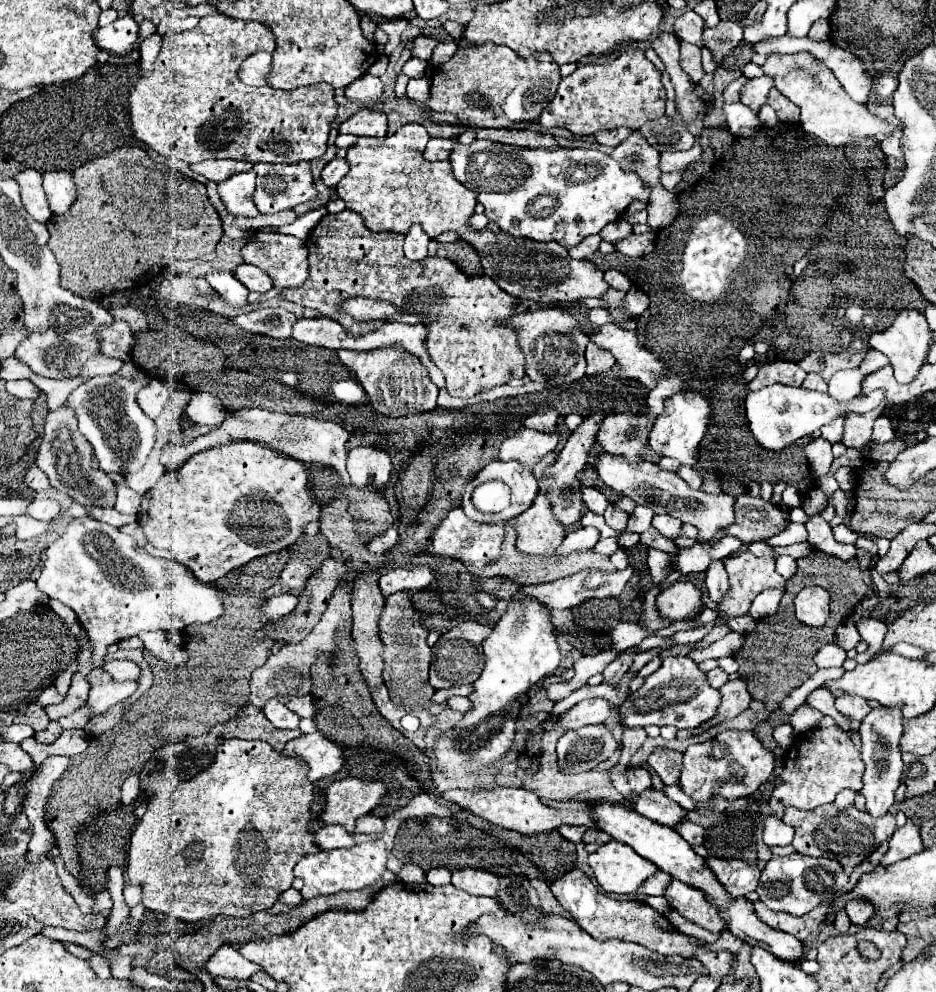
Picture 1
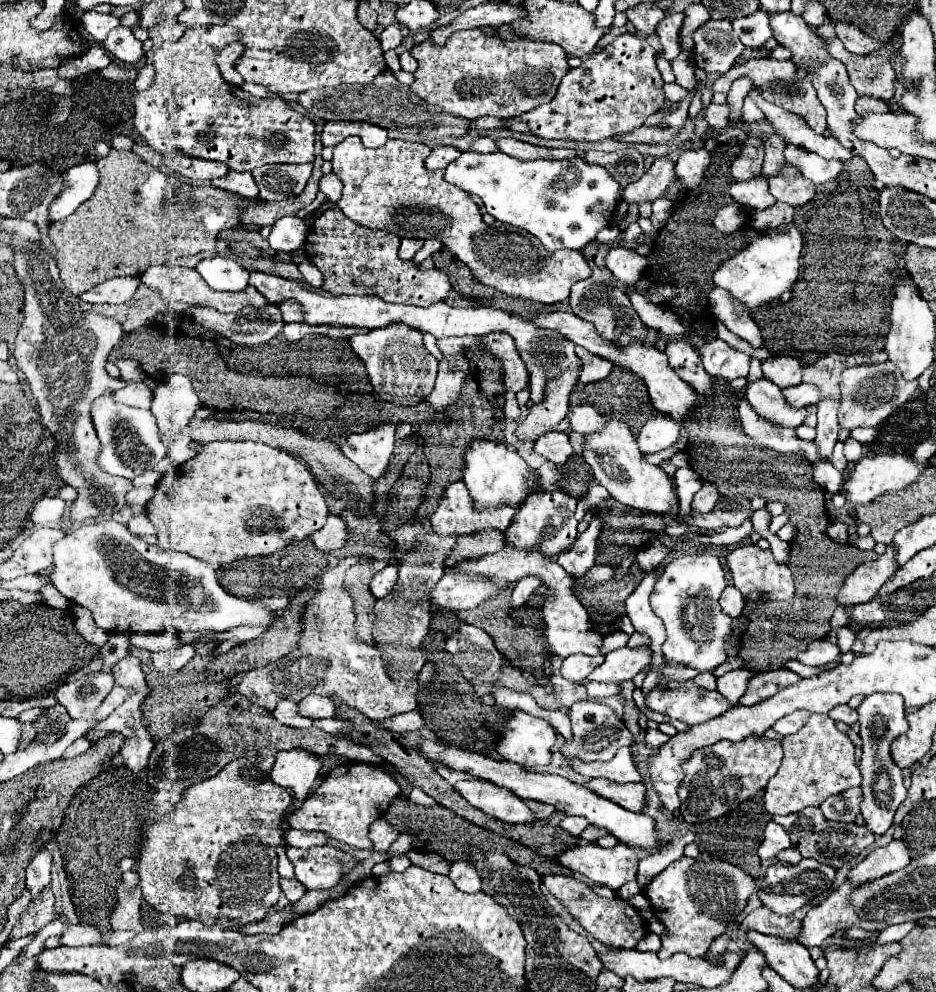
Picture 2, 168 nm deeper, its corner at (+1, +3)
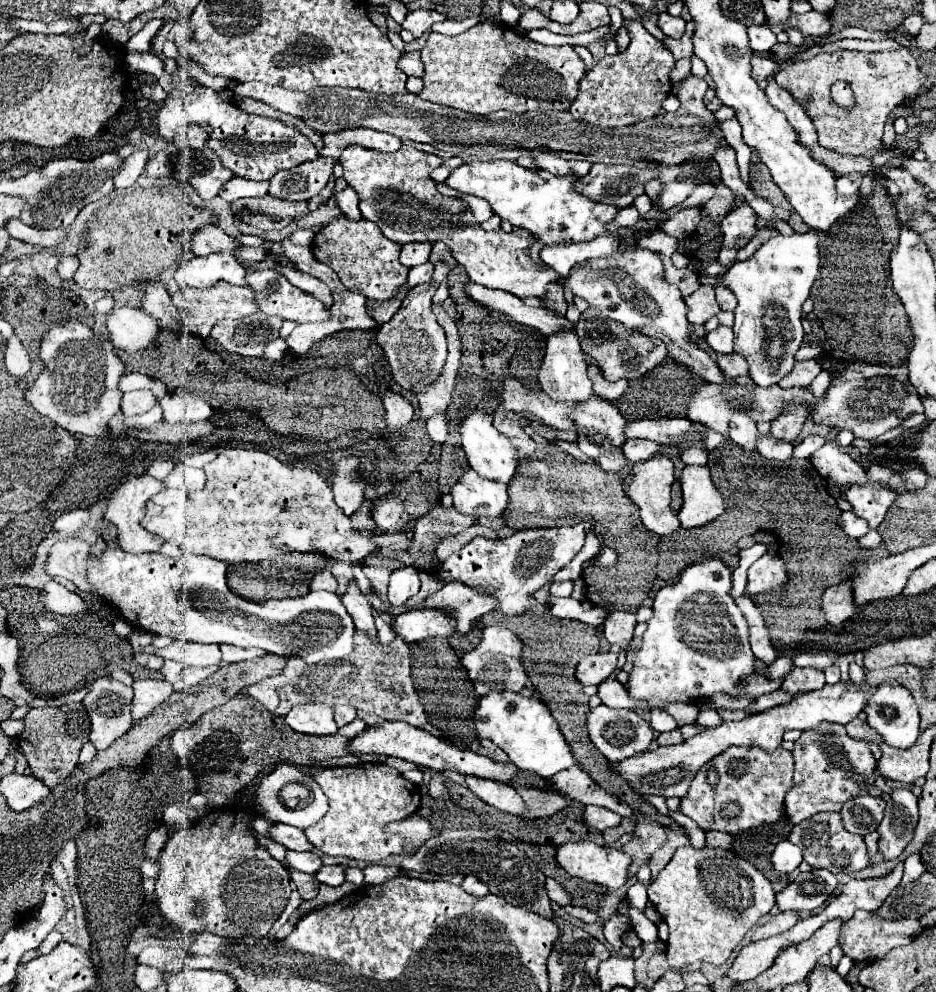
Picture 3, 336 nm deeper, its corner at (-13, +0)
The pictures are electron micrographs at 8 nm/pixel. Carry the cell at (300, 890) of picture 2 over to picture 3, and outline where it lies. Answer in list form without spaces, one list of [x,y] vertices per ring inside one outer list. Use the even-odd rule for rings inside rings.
[[[288,868],[288,872],[290,872],[292,882],[296,884],[296,890],[300,892],[300,896],[302,896],[304,900],[312,900],[312,898],[318,894],[318,886],[320,886],[320,882],[318,882],[314,876],[296,872],[294,868]]]

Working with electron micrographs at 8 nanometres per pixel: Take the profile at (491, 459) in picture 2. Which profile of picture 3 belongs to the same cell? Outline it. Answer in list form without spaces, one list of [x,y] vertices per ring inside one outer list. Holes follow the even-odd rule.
[[[468,410],[466,418],[460,424],[460,436],[462,436],[462,448],[466,452],[470,468],[478,472],[478,476],[486,480],[498,480],[504,484],[512,482],[518,466],[518,454],[516,448],[510,444],[510,440],[506,440],[506,436],[502,436],[494,428],[490,414],[484,414],[482,410]]]

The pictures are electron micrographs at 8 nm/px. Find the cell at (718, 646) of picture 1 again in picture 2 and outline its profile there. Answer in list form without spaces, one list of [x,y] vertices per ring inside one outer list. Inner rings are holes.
[[[622,647],[608,653],[606,661],[590,677],[586,677],[578,684],[585,686],[589,681],[622,683],[626,679],[634,679],[644,665],[650,665],[650,661],[652,661],[652,651]]]

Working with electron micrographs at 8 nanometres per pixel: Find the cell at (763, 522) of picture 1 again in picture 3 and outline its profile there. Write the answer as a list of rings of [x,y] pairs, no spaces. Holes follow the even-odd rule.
[[[686,466],[682,476],[682,494],[684,504],[678,512],[678,520],[682,528],[698,528],[716,520],[726,512],[726,502],[722,494],[710,480],[710,472],[706,466]]]

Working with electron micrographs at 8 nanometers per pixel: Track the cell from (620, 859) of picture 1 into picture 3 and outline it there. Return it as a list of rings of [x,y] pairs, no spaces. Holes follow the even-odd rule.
[[[588,840],[566,842],[566,844],[558,846],[556,860],[570,876],[576,876],[576,878],[582,878],[588,882],[596,882],[608,890],[616,890],[628,882],[628,868],[632,864],[632,858],[628,854],[624,854],[622,850],[610,848],[610,846],[598,846]]]

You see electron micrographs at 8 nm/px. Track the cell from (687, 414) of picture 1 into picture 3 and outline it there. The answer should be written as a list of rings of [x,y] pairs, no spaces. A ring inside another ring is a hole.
[[[636,438],[636,440],[626,440],[626,444],[624,444],[624,454],[628,456],[630,462],[644,462],[660,452],[662,452],[662,446],[652,440],[638,440]]]

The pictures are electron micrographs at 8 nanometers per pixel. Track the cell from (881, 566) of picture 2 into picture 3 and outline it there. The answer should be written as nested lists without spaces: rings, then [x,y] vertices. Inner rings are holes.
[[[840,582],[832,588],[828,588],[824,592],[824,598],[822,598],[822,610],[824,610],[824,616],[830,624],[838,626],[846,620],[850,620],[852,616],[860,614],[862,608],[858,608],[854,604],[854,594],[850,592],[850,584],[846,582]]]

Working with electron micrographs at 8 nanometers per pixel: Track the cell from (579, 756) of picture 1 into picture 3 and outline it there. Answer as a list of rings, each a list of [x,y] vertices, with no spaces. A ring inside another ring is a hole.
[[[600,704],[588,710],[586,720],[588,720],[588,734],[590,734],[592,744],[600,750],[600,754],[604,754],[610,762],[616,762],[616,764],[630,756],[636,756],[638,752],[646,752],[654,738],[650,724],[634,710],[614,710]]]

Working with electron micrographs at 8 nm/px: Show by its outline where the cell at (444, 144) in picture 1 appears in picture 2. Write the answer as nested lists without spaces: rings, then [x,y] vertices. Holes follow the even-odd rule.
[[[448,145],[434,147],[432,153],[430,153],[430,157],[426,159],[426,167],[428,167],[428,169],[444,169],[444,167],[448,167],[458,155],[460,155],[460,151],[454,149],[454,147],[448,147]]]

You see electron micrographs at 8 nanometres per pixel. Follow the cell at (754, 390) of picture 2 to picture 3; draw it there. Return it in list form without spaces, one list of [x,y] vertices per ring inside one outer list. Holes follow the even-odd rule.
[[[808,230],[804,234],[774,236],[760,246],[750,260],[734,262],[722,276],[704,276],[702,284],[724,286],[738,298],[734,310],[734,350],[740,352],[750,364],[752,380],[762,386],[774,386],[794,366],[794,354],[804,338],[802,330],[802,304],[810,294],[812,282],[820,268],[818,234]]]

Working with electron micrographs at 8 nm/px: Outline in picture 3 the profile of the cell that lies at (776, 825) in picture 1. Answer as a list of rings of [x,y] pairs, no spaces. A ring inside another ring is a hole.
[[[782,840],[774,848],[770,860],[772,860],[774,870],[778,870],[780,874],[790,874],[794,868],[800,866],[800,862],[802,862],[802,850],[796,844],[792,844],[790,840]]]

